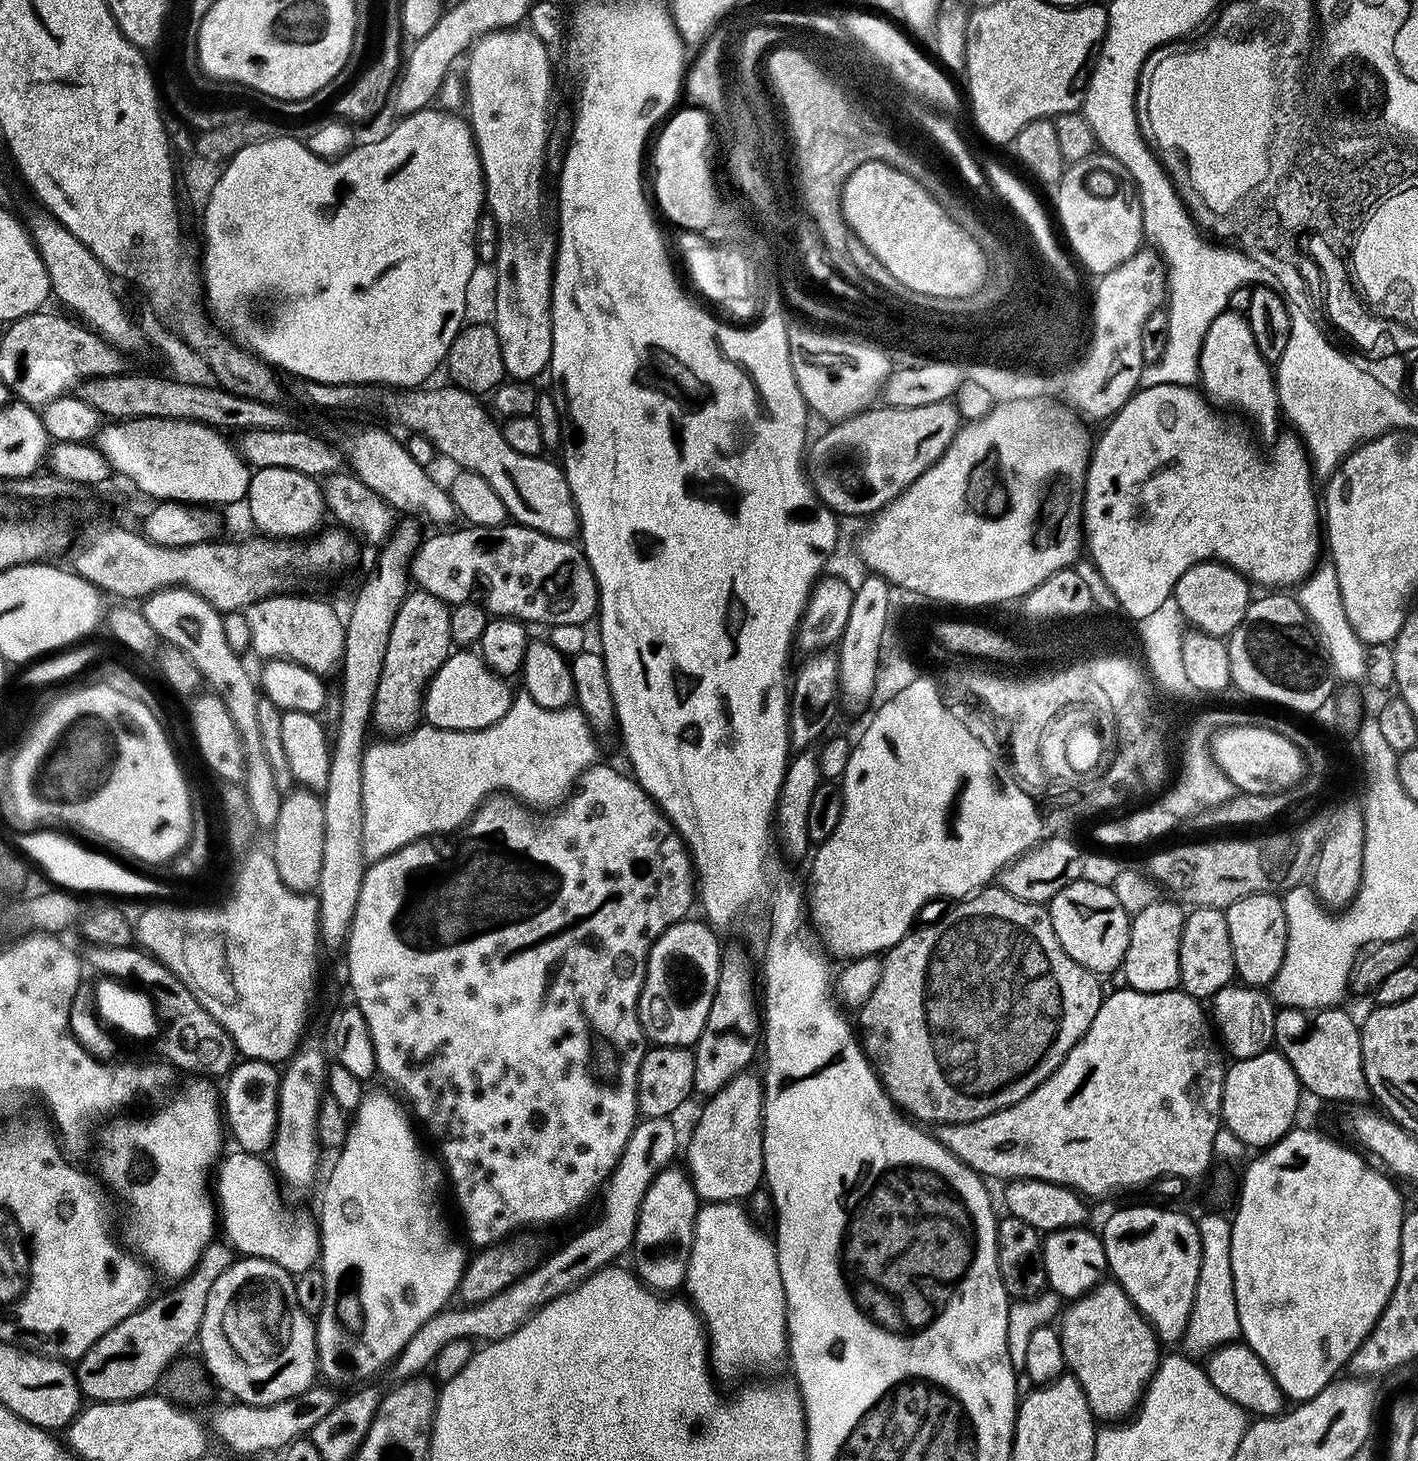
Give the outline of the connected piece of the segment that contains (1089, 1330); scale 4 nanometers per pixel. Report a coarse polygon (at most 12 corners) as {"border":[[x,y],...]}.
{"border":[[1118,1283],[1063,1309],[1067,1371],[1097,1421],[1139,1405],[1161,1341]]}

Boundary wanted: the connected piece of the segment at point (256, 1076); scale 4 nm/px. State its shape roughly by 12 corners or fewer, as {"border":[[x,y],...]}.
{"border":[[241,1059],[222,1116],[242,1152],[264,1154],[278,1122],[282,1072]]}

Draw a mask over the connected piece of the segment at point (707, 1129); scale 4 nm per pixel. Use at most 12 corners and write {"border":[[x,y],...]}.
{"border":[[763,1081],[709,1097],[686,1148],[699,1199],[734,1202],[764,1174]]}

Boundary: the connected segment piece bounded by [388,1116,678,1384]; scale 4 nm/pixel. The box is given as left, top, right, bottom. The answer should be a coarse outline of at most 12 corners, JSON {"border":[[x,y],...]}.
{"border":[[669,1117],[637,1121],[600,1222],[494,1297],[432,1315],[392,1362],[397,1384],[450,1341],[508,1337],[632,1248],[650,1182],[673,1161]]}

